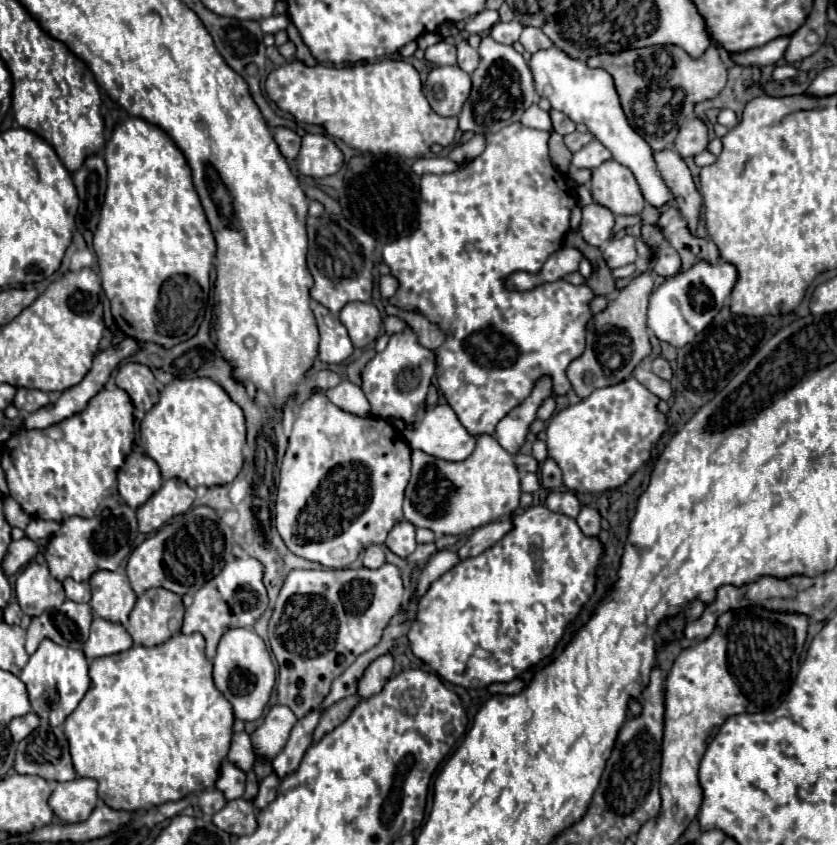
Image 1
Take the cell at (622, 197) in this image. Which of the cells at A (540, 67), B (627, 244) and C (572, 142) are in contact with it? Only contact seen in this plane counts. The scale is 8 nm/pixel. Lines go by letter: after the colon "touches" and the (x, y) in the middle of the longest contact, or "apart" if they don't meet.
A: touches (634, 177)
B: apart
C: apart

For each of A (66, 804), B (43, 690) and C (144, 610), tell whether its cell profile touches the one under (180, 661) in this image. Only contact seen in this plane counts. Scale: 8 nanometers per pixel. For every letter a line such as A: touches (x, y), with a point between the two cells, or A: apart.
A: touches (97, 784)
B: touches (84, 694)
C: touches (159, 643)

